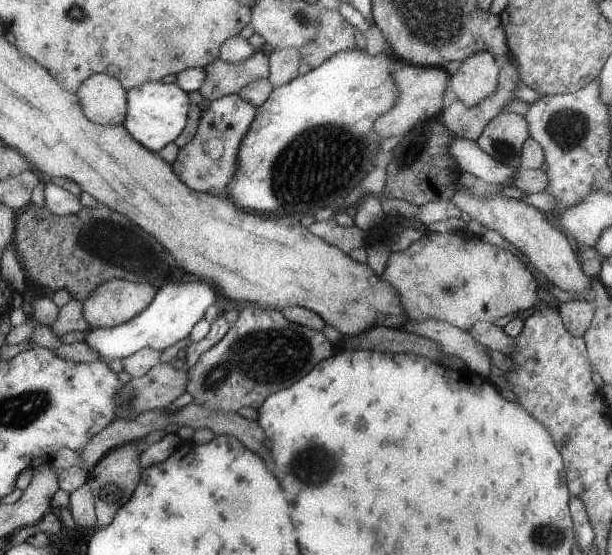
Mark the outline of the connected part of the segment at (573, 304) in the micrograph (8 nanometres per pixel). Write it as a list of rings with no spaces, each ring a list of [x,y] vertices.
[[[578,298],[570,300],[570,302],[559,303],[557,307],[566,330],[572,336],[577,337],[583,337],[586,334],[596,309],[594,301]]]

